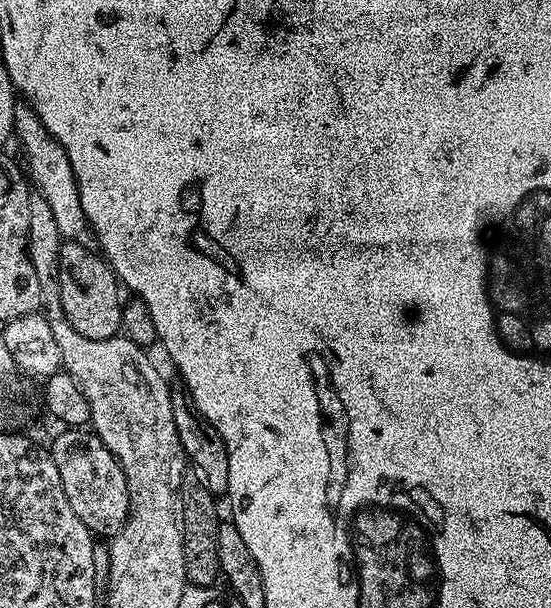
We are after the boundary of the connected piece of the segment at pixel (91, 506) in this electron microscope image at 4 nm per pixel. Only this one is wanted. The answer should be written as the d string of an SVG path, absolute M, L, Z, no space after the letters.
M68 428L60 431L64 432L57 434L56 441L50 444L50 451L54 466L58 466L58 475L62 477L62 490L66 490L66 498L74 514L78 514L78 518L82 518L82 522L97 537L116 536L126 522L130 506L126 474L119 460L110 454L110 450L91 430Z

